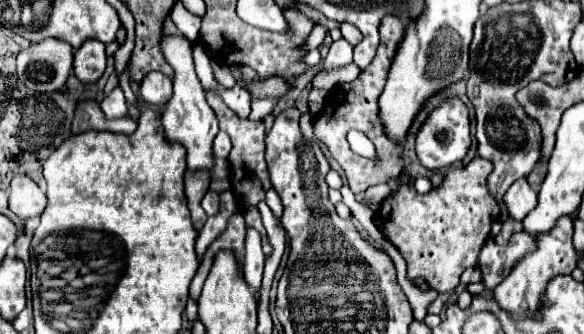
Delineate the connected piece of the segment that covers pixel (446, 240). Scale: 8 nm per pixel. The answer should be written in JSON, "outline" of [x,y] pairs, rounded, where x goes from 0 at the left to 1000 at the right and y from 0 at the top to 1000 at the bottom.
{"outline":[[[813,470],[796,500],[772,500],[759,548],[731,584],[717,584],[707,560],[683,560],[652,608],[642,674],[693,775],[700,835],[724,829],[738,865],[765,877],[786,853],[789,817],[817,787],[820,751],[854,644],[854,614],[830,560],[837,518],[841,482]]]}

